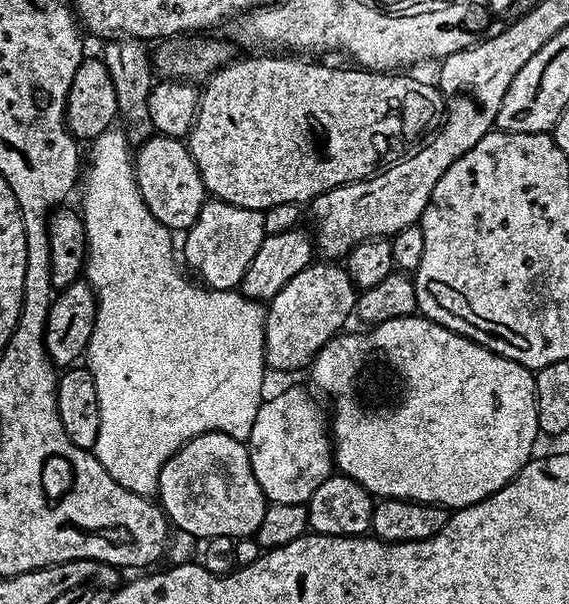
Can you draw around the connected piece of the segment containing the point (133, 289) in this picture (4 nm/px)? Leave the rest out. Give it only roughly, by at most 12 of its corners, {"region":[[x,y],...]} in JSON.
{"region":[[131,141],[89,145],[94,457],[150,498],[246,442],[266,308],[182,277]]}

